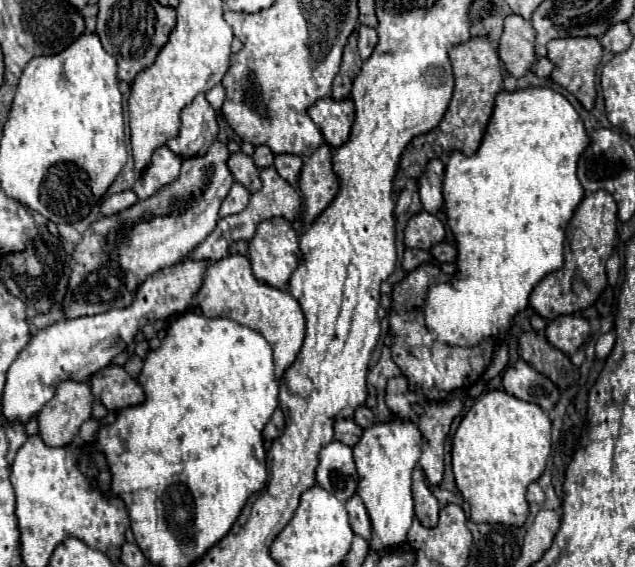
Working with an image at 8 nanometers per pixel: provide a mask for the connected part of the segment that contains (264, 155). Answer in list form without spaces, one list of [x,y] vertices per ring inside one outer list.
[[[259,145],[259,147],[255,147],[255,153],[253,153],[253,161],[255,161],[255,165],[259,167],[259,169],[263,169],[263,167],[271,167],[273,165],[273,151],[269,151],[269,147],[265,147],[265,145]]]

